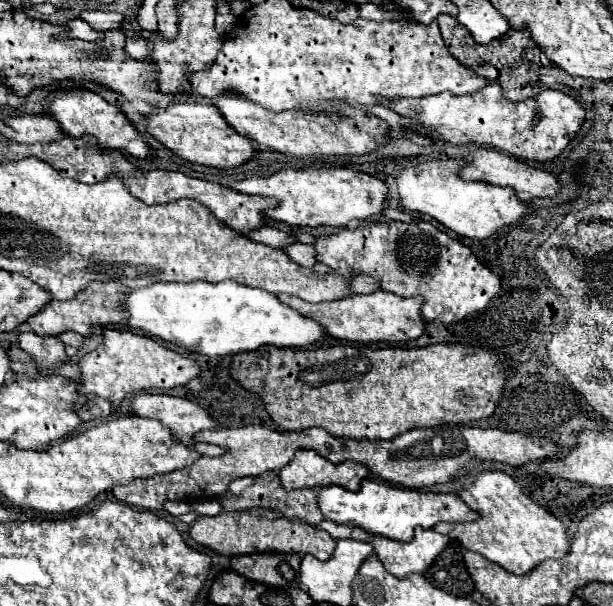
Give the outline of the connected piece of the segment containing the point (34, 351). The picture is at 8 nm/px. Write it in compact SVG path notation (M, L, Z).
M18 332L18 344L42 366L54 366L68 360L64 352L64 342L56 336L38 336L34 332Z

